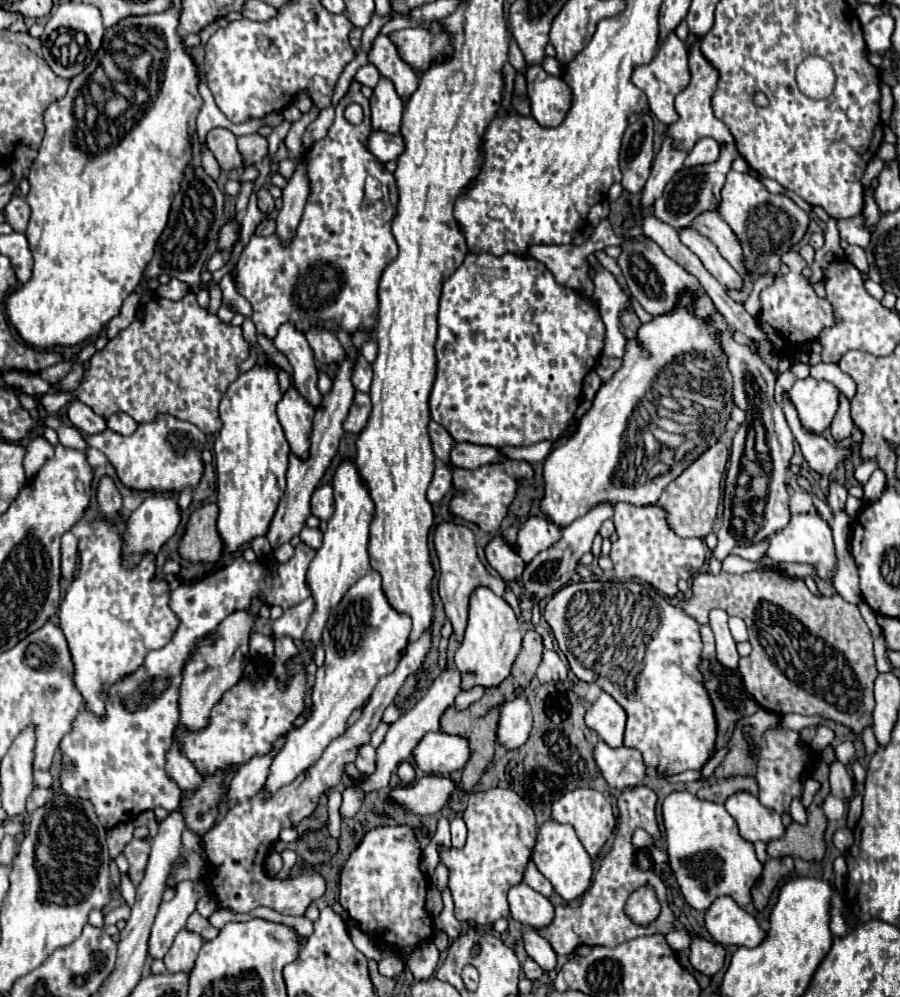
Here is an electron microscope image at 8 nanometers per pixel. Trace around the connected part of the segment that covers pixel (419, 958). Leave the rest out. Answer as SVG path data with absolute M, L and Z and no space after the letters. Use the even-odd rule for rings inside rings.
M432 941L420 945L418 949L414 949L414 953L406 961L406 967L414 975L414 981L430 979L434 975L434 971L436 971L438 957L440 957L440 953L438 953L438 949L436 949L436 945Z

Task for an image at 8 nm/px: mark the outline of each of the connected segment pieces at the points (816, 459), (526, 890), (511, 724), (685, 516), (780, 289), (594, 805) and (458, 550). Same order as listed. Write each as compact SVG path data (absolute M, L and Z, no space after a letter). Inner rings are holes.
M784 395L784 403L782 403L782 409L784 409L784 415L786 415L786 421L802 449L802 455L806 459L806 463L818 471L822 475L820 479L820 485L822 489L826 489L828 485L828 475L830 471L842 461L846 459L852 451L848 447L838 447L838 445L830 445L822 435L814 435L810 431L806 431L800 421L798 421L798 415L796 415L796 409L794 405L788 401L788 397Z
M520 883L508 891L512 919L526 923L534 929L544 929L554 919L554 905L548 897L534 891L530 885Z
M524 695L504 705L498 723L498 743L504 749L518 749L526 743L532 729L532 713Z
M718 441L704 455L700 455L676 481L672 481L660 495L656 505L668 511L668 523L680 537L706 537L710 533L722 497L722 475L726 471L728 457L728 447L722 441Z
M790 251L782 257L782 261L790 267L790 271L760 291L760 315L758 315L758 327L772 343L772 349L778 357L802 349L802 345L816 341L822 335L822 329L838 325L838 317L834 317L834 307L830 305L830 301L818 297L810 281L802 275L802 269L806 267L804 259L798 253ZM776 337L782 339L784 347L776 347Z
M574 789L574 791L562 795L558 801L554 801L550 819L572 825L578 839L580 839L580 843L584 845L584 849L592 857L592 861L598 859L598 855L602 853L606 841L612 837L612 831L614 831L614 825L616 825L610 801L602 793L598 793L594 789Z
M440 523L436 527L436 535L434 535L434 545L436 545L436 553L440 559L440 579L438 579L438 591L440 591L440 599L444 603L446 615L454 627L454 637L460 643L464 637L464 629L466 629L466 619L468 619L468 597L470 593L478 587L478 585L490 585L496 587L496 595L504 595L504 581L494 577L486 565L482 565L478 561L476 555L476 541L474 535L468 527L464 525L452 525L452 523Z

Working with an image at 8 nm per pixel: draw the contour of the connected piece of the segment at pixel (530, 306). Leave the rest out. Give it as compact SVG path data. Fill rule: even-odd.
M468 253L464 263L456 269L456 273L444 283L440 297L440 313L438 313L438 341L436 341L436 357L438 357L438 373L430 393L430 417L440 423L456 443L476 443L476 445L514 445L528 447L538 441L558 443L566 429L574 421L574 413L580 405L582 397L582 381L596 367L598 357L602 355L606 329L598 309L584 295L574 289L558 283L554 275L532 257L514 257L514 253L504 253L502 257L490 257L490 253Z

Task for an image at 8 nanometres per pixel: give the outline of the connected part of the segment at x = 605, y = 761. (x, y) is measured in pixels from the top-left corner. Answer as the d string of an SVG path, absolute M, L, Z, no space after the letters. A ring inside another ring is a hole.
M598 741L594 749L594 759L608 785L616 789L634 787L646 775L646 765L642 763L642 757L636 749L628 747L612 749L604 741Z

